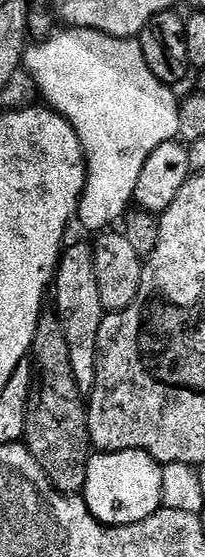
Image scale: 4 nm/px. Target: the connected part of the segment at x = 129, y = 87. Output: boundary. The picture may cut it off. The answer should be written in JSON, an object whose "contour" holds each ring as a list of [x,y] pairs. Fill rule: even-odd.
{"contour":[[[63,28],[60,34],[55,32],[36,42],[39,42],[36,46],[34,43],[24,50],[22,69],[31,73],[46,105],[58,107],[59,98],[55,94],[63,94],[62,116],[77,132],[83,145],[83,156],[87,160],[87,183],[79,199],[77,222],[87,230],[106,231],[110,227],[107,225],[115,221],[118,223],[132,205],[137,180],[141,180],[141,168],[145,168],[145,160],[149,160],[153,148],[179,138],[180,99],[175,98],[176,91],[172,87],[153,76],[135,38],[114,38],[96,30]],[[83,98],[87,98],[88,104],[95,107],[92,110],[79,110]]]}

